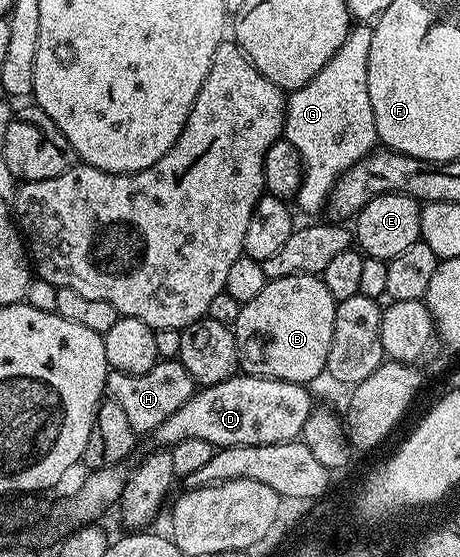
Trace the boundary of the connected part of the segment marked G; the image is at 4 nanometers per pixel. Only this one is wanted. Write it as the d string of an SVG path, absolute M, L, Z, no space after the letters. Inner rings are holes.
M358 24L350 31L350 35L344 40L344 44L340 44L340 48L332 56L332 60L328 60L328 64L324 64L324 68L320 68L320 72L316 72L316 76L312 80L308 80L300 89L293 91L286 99L286 129L284 137L295 146L300 152L302 157L302 183L296 195L296 203L298 202L297 209L303 210L306 214L314 214L323 209L326 205L326 196L330 193L330 189L336 184L336 180L348 168L359 165L365 159L366 155L371 150L375 149L378 142L378 133L376 132L376 120L372 116L372 100L368 100L368 48L372 44L372 32L374 31L373 25Z

